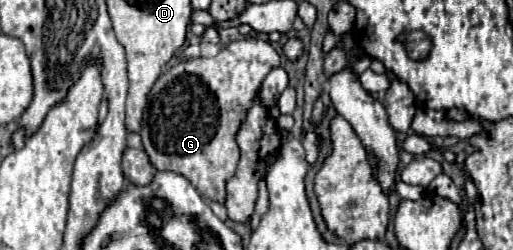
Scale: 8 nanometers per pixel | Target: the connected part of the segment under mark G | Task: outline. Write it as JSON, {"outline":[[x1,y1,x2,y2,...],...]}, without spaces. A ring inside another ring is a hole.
{"outline":[[251,37,223,47,215,57,187,59,165,69,155,81,149,93,147,109,143,113,141,139,151,165,157,171,173,171,187,177,205,199,225,203,225,183,235,173,239,163,239,145,235,141,235,135,245,121,245,113,253,105,263,77,279,65,281,57,271,47,271,43]]}

